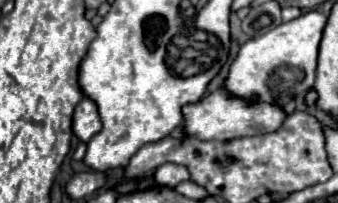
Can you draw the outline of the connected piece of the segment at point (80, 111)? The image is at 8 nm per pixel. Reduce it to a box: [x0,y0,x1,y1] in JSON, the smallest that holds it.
[72,98,102,142]

